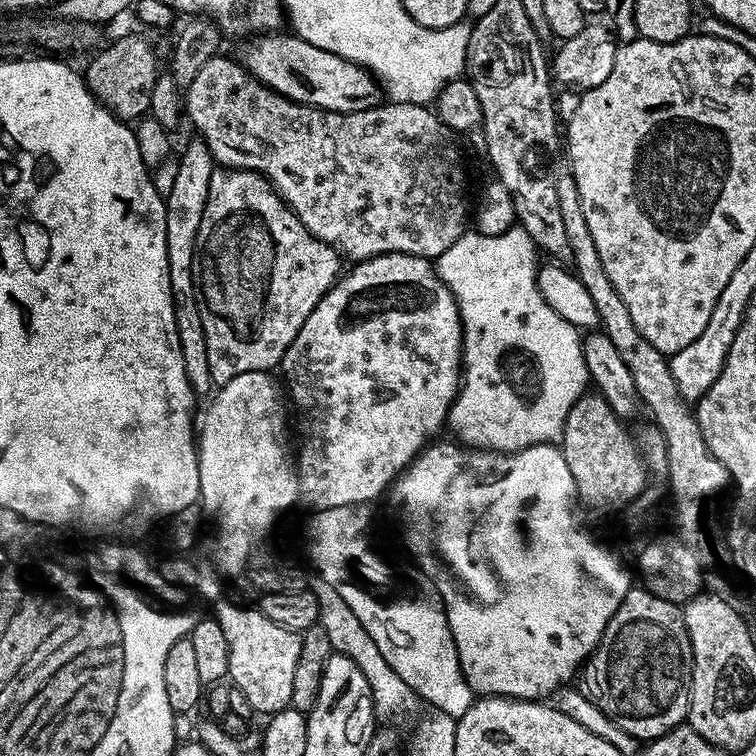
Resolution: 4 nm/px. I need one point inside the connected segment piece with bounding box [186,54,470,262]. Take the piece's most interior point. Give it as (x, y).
(387, 179)

